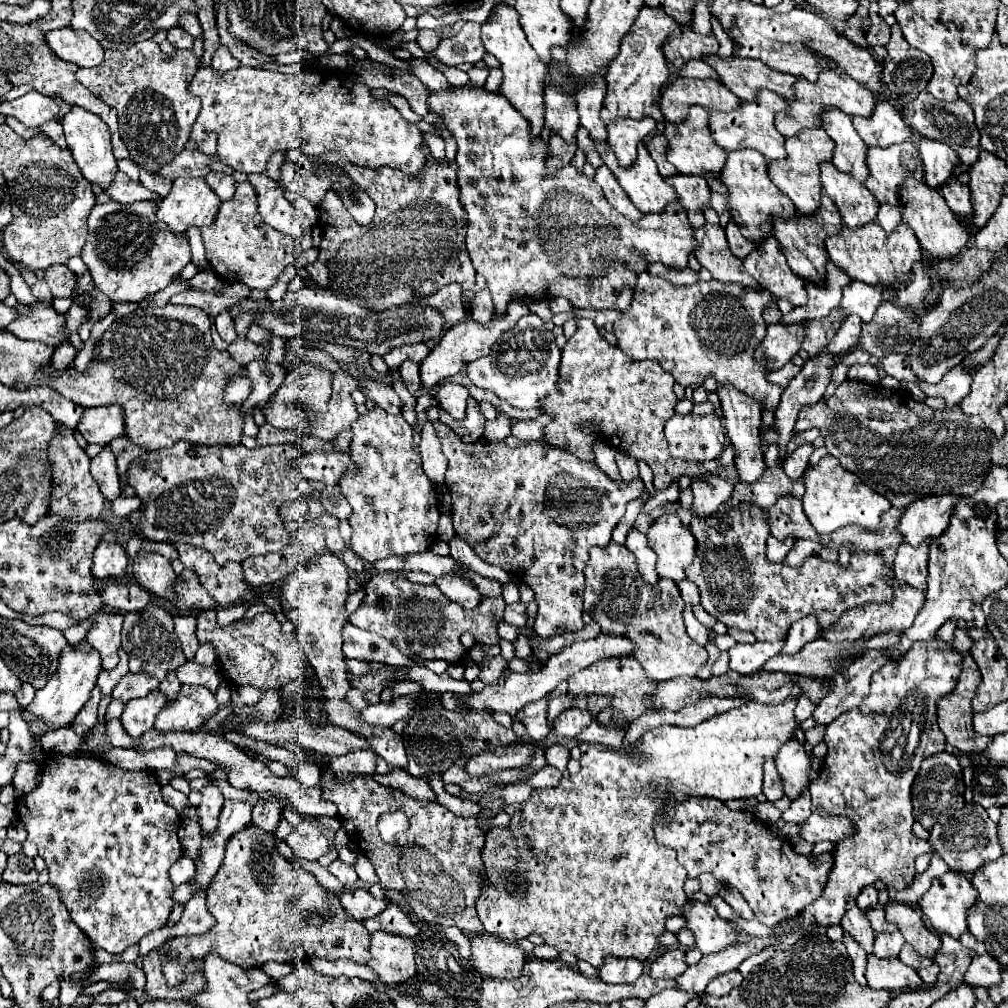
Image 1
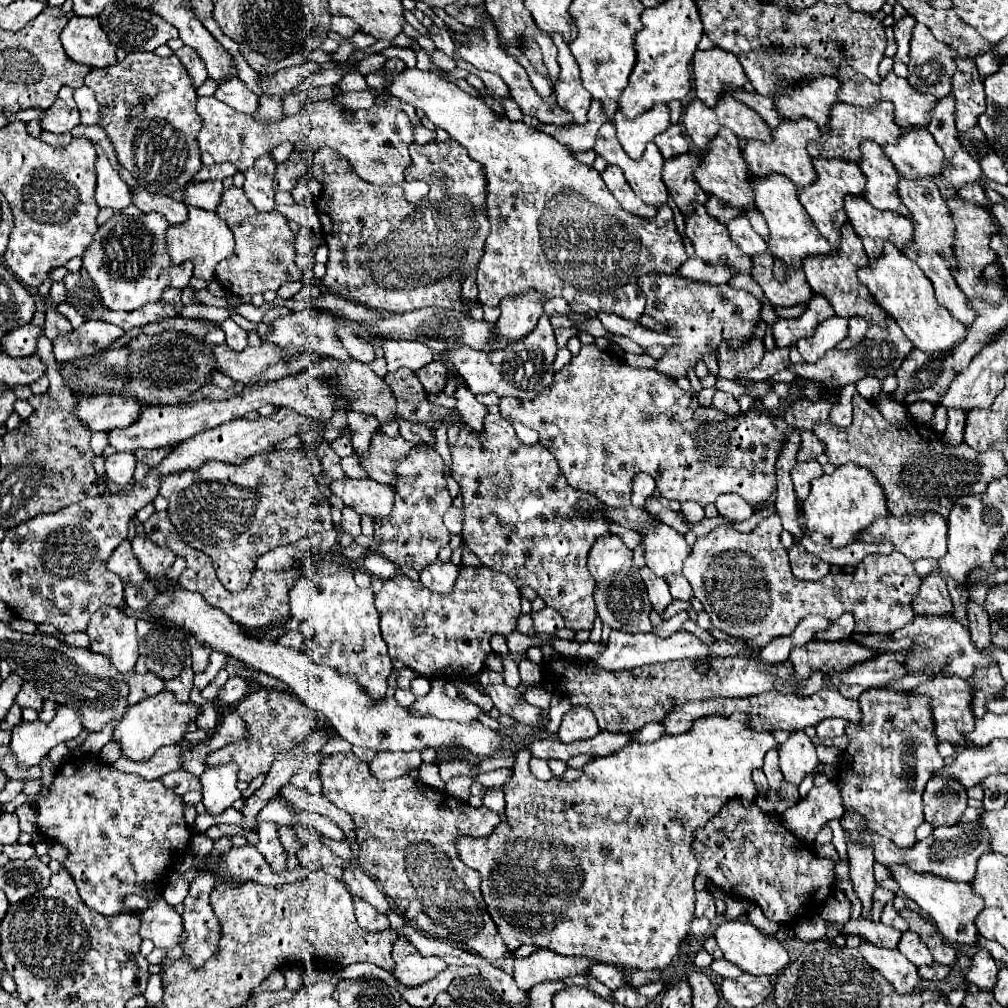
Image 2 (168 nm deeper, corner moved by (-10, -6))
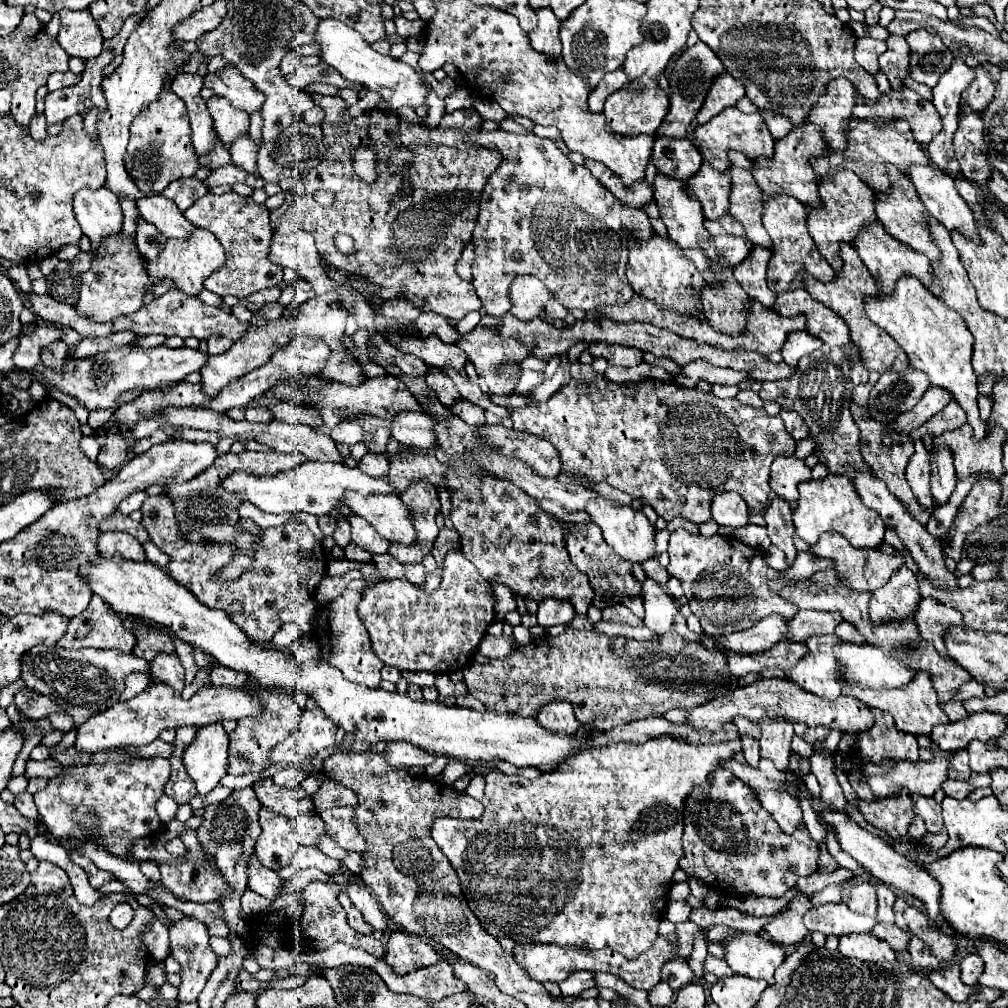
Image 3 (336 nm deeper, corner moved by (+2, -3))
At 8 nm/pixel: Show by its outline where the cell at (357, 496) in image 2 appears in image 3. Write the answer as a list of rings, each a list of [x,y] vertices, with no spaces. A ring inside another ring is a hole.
[[[348,492],[346,504],[354,514],[366,518],[388,542],[398,544],[416,542],[416,528],[412,528],[410,520],[412,512],[400,500],[400,496],[396,494],[364,496],[360,492]]]

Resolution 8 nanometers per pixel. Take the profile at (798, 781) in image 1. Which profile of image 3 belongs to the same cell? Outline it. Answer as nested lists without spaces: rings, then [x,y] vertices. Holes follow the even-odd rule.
[[[762,718],[760,720],[760,756],[768,758],[780,770],[788,770],[790,760],[790,742],[792,742],[792,722],[784,718]]]

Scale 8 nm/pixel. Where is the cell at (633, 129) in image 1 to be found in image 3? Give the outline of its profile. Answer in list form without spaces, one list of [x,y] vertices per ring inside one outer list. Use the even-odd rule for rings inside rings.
[[[640,80],[640,84],[624,84],[620,90],[616,90],[612,96],[608,96],[604,104],[604,116],[610,124],[610,128],[624,136],[636,136],[636,134],[648,134],[654,136],[656,128],[660,128],[664,116],[668,114],[668,94],[658,86],[656,80]]]

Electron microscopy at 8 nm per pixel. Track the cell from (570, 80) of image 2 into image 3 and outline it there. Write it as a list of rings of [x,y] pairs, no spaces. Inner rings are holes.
[[[550,8],[536,10],[536,16],[538,16],[538,26],[532,34],[528,34],[532,48],[542,54],[548,54],[550,58],[560,60],[560,56],[562,56],[562,46],[560,46],[560,38],[558,38],[560,20],[556,18],[556,14]]]

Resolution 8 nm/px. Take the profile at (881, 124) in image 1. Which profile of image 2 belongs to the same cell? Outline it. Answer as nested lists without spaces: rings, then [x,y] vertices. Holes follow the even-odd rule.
[[[910,127],[908,131],[902,129],[900,139],[894,145],[884,145],[882,149],[898,173],[908,175],[908,179],[916,179],[920,175],[936,177],[946,165],[938,143],[924,127]]]

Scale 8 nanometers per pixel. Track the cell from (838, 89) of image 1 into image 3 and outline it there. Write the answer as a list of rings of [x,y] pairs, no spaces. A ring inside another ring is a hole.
[[[850,120],[850,130],[846,132],[848,138],[848,150],[846,152],[836,152],[830,150],[828,156],[824,158],[812,158],[812,168],[818,176],[826,178],[832,176],[838,168],[840,170],[850,170],[854,172],[862,182],[866,182],[870,188],[888,188],[888,174],[884,172],[884,164],[894,164],[900,172],[908,174],[908,168],[912,164],[928,164],[928,156],[924,152],[924,148],[914,140],[912,130],[908,126],[908,122],[904,120],[896,120],[896,122],[888,122],[884,126],[876,124],[876,122],[862,122],[862,120]]]

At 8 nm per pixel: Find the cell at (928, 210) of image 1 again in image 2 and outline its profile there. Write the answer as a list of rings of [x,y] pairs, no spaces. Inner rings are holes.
[[[948,197],[946,199],[948,203],[948,209],[950,209],[950,215],[954,219],[954,225],[956,225],[956,231],[954,231],[954,259],[958,261],[958,267],[954,271],[956,275],[956,283],[958,287],[968,295],[968,297],[982,297],[990,303],[998,303],[1004,295],[1004,287],[1002,285],[996,285],[996,283],[984,283],[980,285],[980,275],[982,275],[982,269],[990,263],[996,261],[996,253],[990,249],[988,241],[992,237],[992,233],[998,231],[998,227],[994,225],[990,213],[978,205],[972,205],[964,199],[958,199],[958,197]]]

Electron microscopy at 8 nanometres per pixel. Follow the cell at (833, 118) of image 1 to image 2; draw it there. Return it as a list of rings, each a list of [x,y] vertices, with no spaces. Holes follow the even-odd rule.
[[[864,141],[860,145],[860,169],[866,177],[866,189],[864,197],[876,207],[876,209],[888,209],[894,213],[900,213],[908,217],[908,209],[900,203],[896,195],[896,181],[898,173],[888,161],[888,157],[882,153],[882,147],[872,141]]]

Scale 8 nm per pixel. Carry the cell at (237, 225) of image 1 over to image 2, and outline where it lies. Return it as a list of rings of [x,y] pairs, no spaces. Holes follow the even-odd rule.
[[[232,187],[224,191],[216,213],[228,223],[234,233],[236,247],[232,259],[224,259],[216,267],[216,279],[220,285],[234,295],[256,295],[264,291],[278,291],[284,281],[302,279],[302,271],[296,265],[296,249],[294,249],[294,233],[288,227],[288,219],[276,211],[262,213],[248,203],[248,197],[242,189]]]

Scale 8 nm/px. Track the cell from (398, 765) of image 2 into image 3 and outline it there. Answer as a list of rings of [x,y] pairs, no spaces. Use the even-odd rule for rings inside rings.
[[[396,740],[396,744],[388,744],[386,758],[392,766],[402,766],[402,768],[420,766],[420,768],[426,768],[428,764],[434,762],[436,756],[432,756],[430,752],[420,752],[420,748],[412,748],[412,744],[404,744],[402,740]]]

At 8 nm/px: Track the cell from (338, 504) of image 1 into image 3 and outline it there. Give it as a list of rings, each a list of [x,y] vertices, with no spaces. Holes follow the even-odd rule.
[[[338,520],[336,532],[334,532],[334,542],[340,548],[346,548],[350,544],[350,522],[348,520]]]

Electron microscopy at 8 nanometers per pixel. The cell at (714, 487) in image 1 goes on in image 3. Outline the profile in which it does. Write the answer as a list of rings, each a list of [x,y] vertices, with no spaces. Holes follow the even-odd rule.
[[[736,492],[716,494],[712,500],[712,518],[726,528],[748,526],[748,512],[742,496]]]

